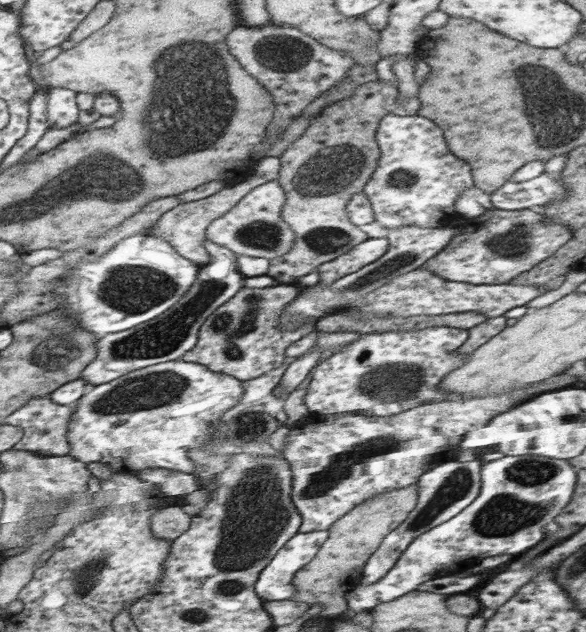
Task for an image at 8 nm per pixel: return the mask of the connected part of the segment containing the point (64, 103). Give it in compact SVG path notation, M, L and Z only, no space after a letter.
M52 88L48 92L50 103L48 118L51 128L69 128L80 118L79 93L70 88Z

